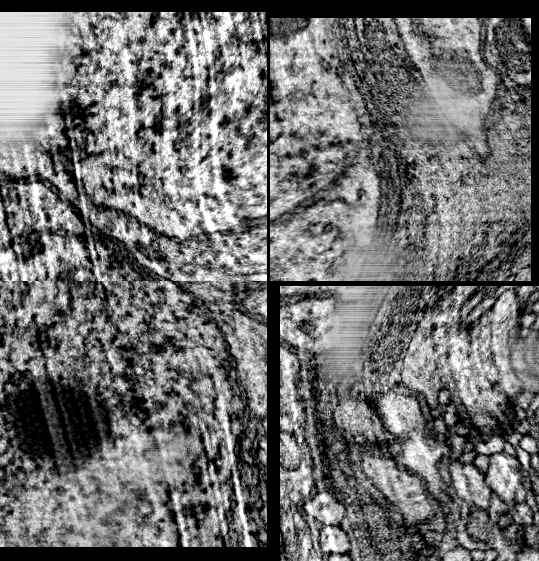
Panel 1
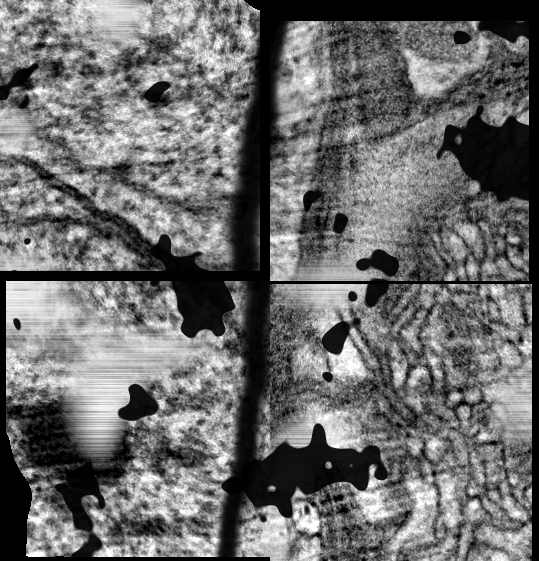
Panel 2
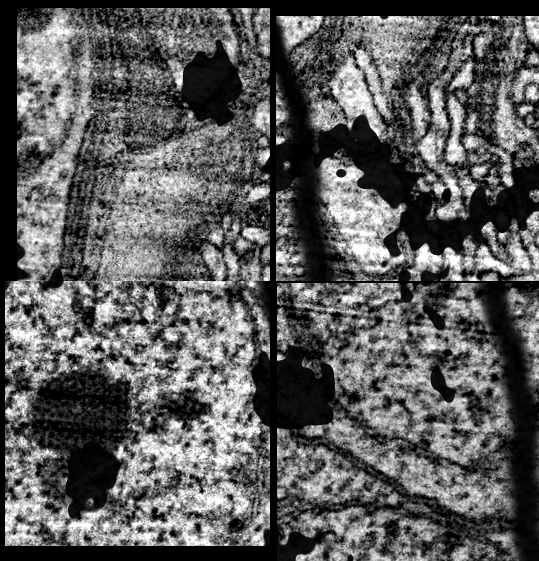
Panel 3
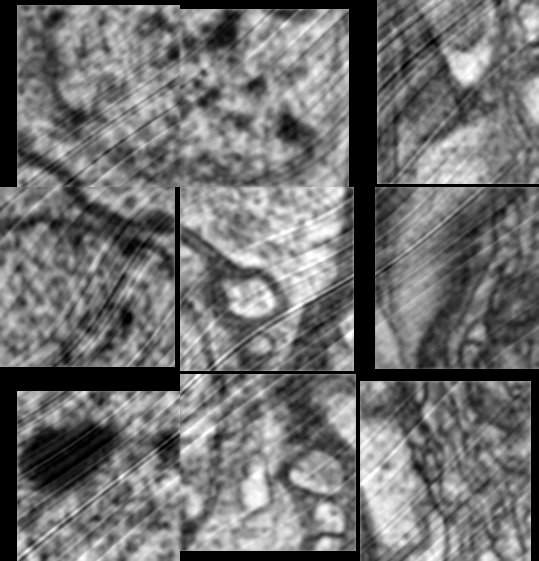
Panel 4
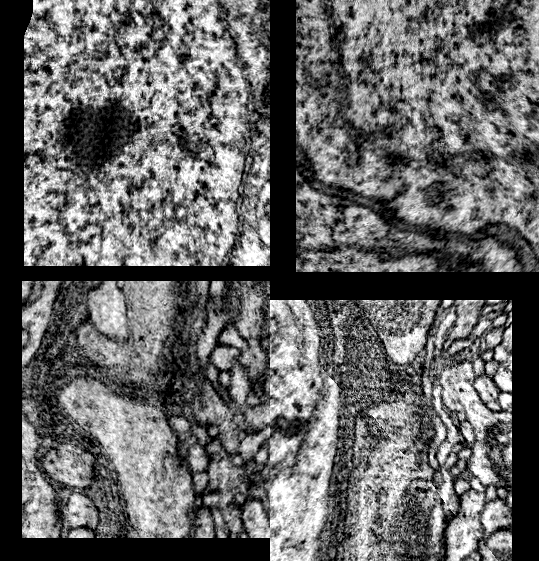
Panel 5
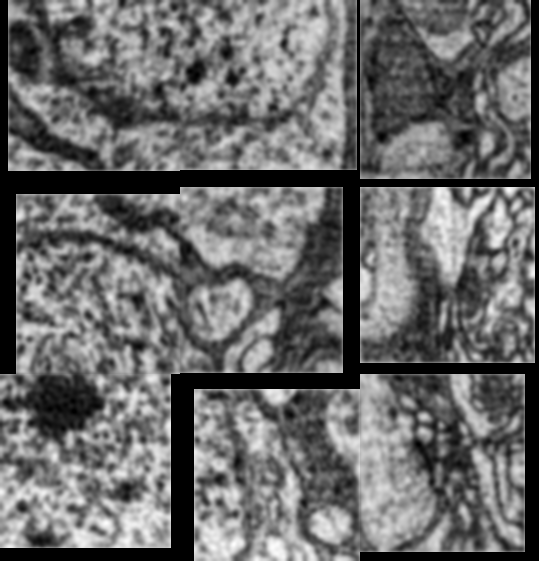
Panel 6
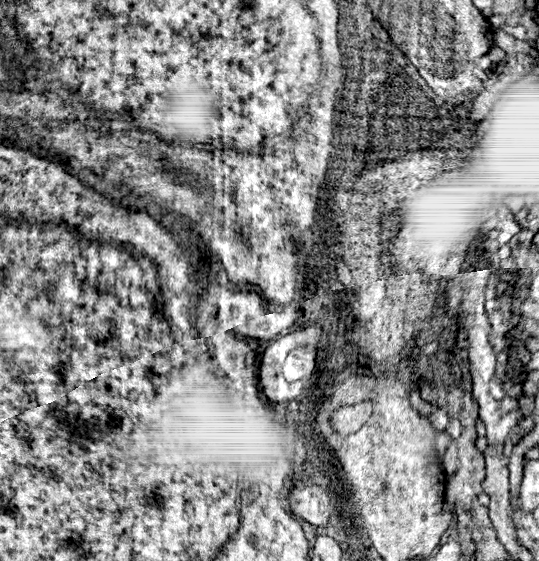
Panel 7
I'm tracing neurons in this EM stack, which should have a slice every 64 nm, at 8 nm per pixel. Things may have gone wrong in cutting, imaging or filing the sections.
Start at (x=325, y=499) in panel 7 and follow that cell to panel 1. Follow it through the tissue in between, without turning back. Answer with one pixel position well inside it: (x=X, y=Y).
(x=324, y=507)

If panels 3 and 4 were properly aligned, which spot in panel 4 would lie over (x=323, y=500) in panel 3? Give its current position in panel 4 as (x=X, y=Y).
(x=13, y=212)

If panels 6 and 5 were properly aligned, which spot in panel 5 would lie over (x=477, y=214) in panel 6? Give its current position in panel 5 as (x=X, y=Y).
(x=448, y=519)

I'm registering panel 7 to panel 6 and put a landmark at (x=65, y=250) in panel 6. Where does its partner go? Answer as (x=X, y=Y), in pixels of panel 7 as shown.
(x=22, y=235)

